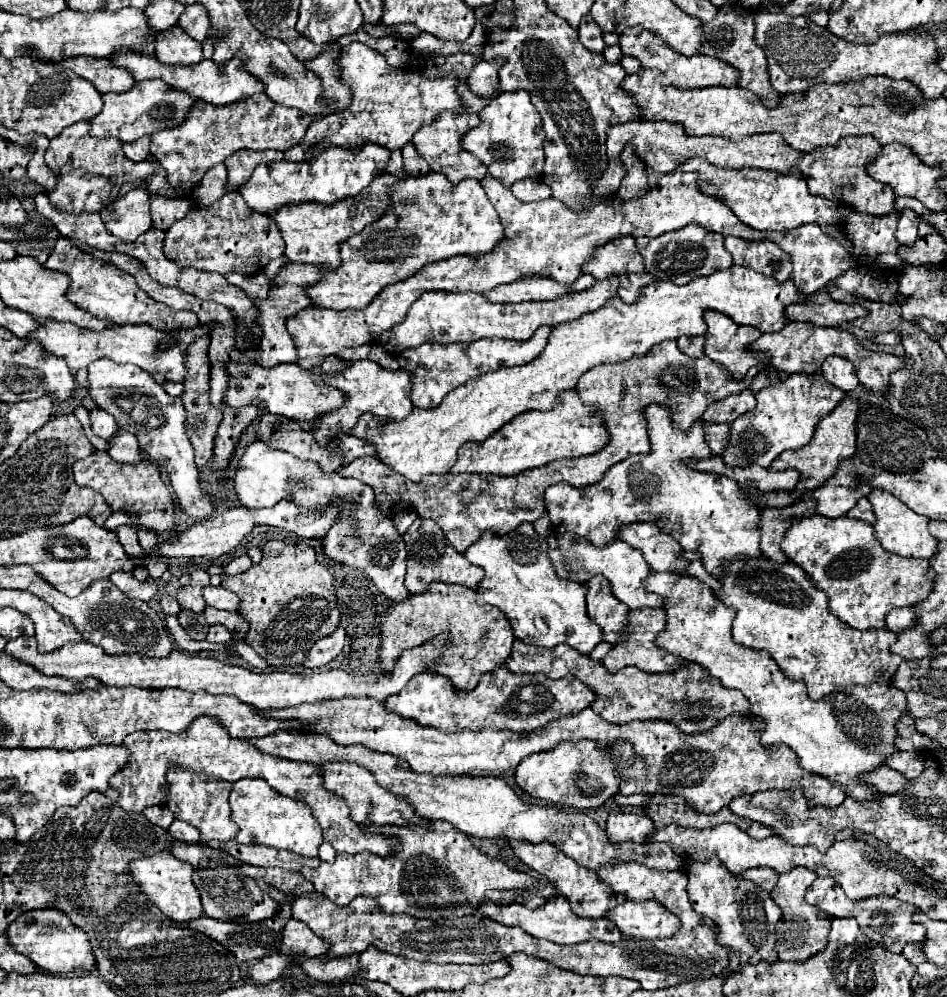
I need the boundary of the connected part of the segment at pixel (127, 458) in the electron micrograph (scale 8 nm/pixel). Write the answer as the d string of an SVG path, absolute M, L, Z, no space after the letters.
M120 430L120 434L116 438L110 438L110 448L108 454L116 460L116 462L126 462L126 464L134 464L140 462L140 452L138 452L138 440L134 440L134 436L130 436L130 432Z

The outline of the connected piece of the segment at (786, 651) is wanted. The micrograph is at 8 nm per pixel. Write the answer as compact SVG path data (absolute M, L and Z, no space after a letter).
M734 556L734 560L724 562L724 576L718 580L722 588L716 594L720 602L736 610L734 618L734 642L752 650L766 650L770 658L778 664L780 672L790 680L798 680L806 684L808 696L812 700L822 700L824 696L832 694L836 688L844 686L870 686L874 682L886 684L892 680L896 668L902 664L900 656L890 652L891 646L896 642L897 635L890 630L882 632L858 632L848 624L842 624L830 610L828 610L828 596L818 592L794 562L774 562L764 556Z

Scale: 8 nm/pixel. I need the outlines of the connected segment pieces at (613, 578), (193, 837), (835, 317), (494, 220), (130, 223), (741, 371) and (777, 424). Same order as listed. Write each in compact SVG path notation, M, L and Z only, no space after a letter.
M552 530L552 534L546 536L546 542L548 542L548 558L554 564L556 576L560 576L562 580L588 582L592 576L602 574L612 584L614 596L620 602L624 602L628 608L646 608L646 606L658 608L658 606L662 606L660 596L644 592L642 578L650 572L648 564L642 560L642 556L638 556L638 552L634 552L634 548L626 548L626 544L622 544L620 540L614 540L608 546L598 548L598 546L590 544L588 540L574 536L574 532Z
M174 820L172 826L168 828L168 832L170 832L176 840L182 840L182 842L198 842L198 838L200 838L198 828L194 828L192 824L186 824L186 822L182 822L182 820Z
M818 290L804 302L790 304L784 314L790 322L806 322L814 326L844 326L846 322L866 316L866 308L858 304L840 304L832 300L824 290Z
M430 172L420 178L398 180L388 192L392 206L386 214L358 236L344 240L340 244L340 266L336 270L320 268L322 278L306 288L314 306L330 310L366 308L382 288L414 276L426 264L458 254L482 256L502 240L498 214L474 178L452 184L446 176Z
M134 188L110 204L110 208L104 208L100 218L112 236L132 242L152 228L150 194L144 188Z
M706 310L704 320L708 326L704 354L724 366L734 380L742 380L746 372L764 362L760 352L748 352L748 344L752 344L762 332L758 328L734 324L726 314Z
M820 370L814 374L790 374L782 382L762 388L756 394L756 408L734 420L730 446L722 454L724 462L730 466L758 464L768 468L772 460L778 458L784 450L802 448L808 444L818 422L830 414L844 396L846 394L842 394L842 390L828 384Z

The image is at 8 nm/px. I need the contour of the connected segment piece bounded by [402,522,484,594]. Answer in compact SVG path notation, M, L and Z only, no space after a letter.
M424 522L414 524L402 538L406 542L406 550L408 550L408 574L406 574L406 588L412 594L424 592L428 588L430 582L446 582L446 584L462 584L466 588L476 588L478 582L484 578L482 568L470 564L464 554L454 552L454 548L450 548L450 542L444 538L442 530L430 522L432 528L424 526Z

